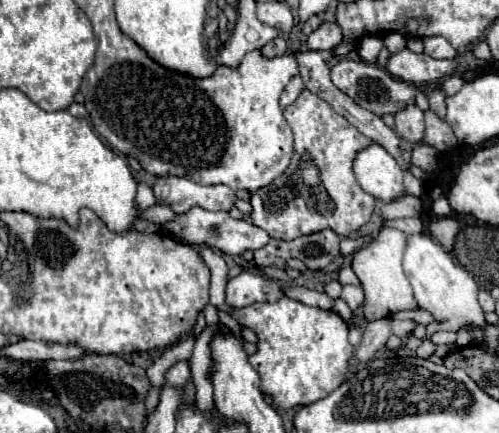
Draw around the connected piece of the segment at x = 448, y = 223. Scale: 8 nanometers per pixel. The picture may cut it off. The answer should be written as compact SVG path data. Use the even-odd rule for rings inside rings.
M451 217L433 221L433 223L429 225L429 235L431 235L433 239L437 239L437 241L443 245L443 249L447 249L447 251L453 249L453 241L455 241L457 231L459 231L459 223L457 223L455 219L451 219Z

